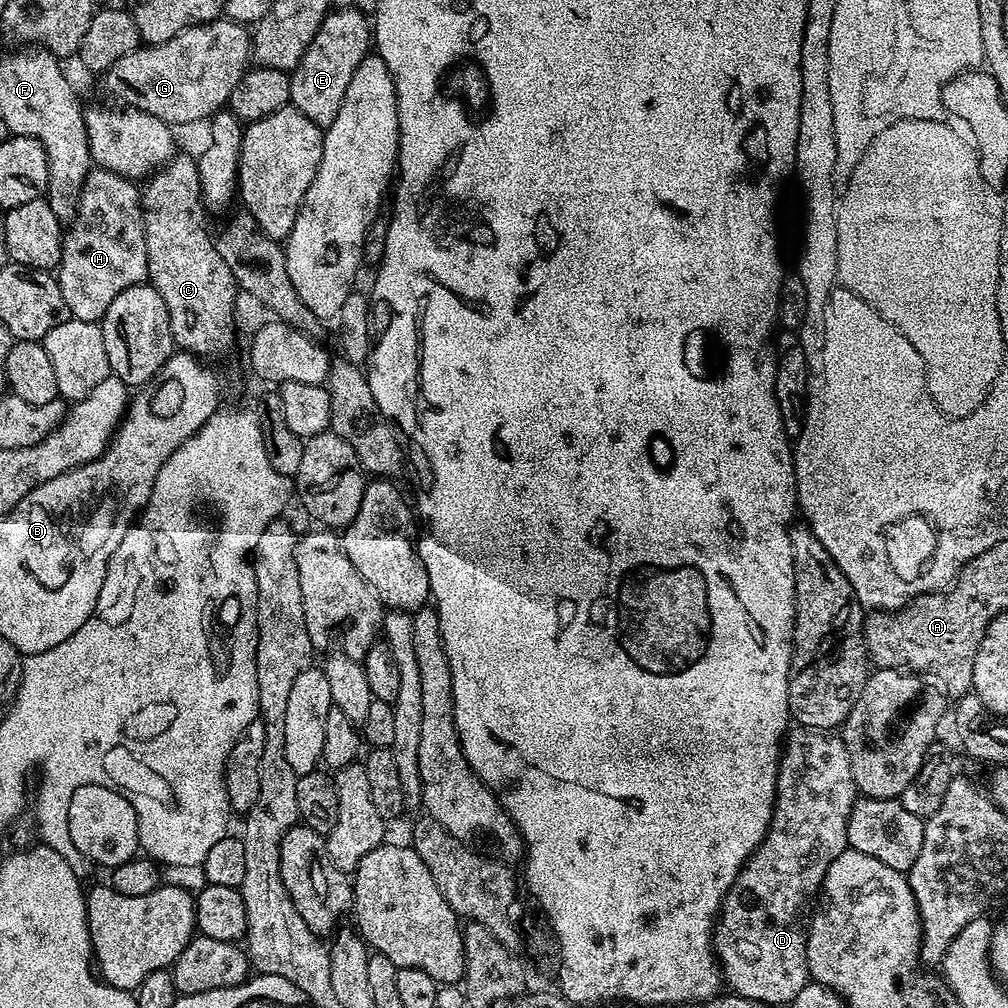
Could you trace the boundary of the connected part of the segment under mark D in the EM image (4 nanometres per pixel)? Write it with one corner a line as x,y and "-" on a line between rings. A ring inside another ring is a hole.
793,727
787,733
780,753
776,801
768,832
724,895
712,933
712,950
719,963
723,983
727,987
729,984
735,995
750,998
762,1006
788,1006
810,982
806,962
808,922
826,870
830,870
830,862
834,862
834,858
849,847
848,819
857,799
850,754
844,745
843,735
818,728

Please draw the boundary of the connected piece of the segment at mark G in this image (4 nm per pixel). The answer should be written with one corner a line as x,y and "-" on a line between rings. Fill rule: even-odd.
221,18
218,20
212,20
208,24
195,24
190,26
186,30
182,30
178,34
174,34
174,38
170,38
166,42
161,44
149,44
147,46
141,46
136,49
135,52
126,54
122,58
118,58
118,62
114,62
109,66
108,71
103,73
102,80
104,80
104,88
112,96
117,96
121,105
129,108
137,108
143,112
149,112
154,114
154,118
162,118
162,122
171,124
173,126
179,126
179,124
196,124
199,120
207,121
209,118
216,115
227,105
231,92
234,91
234,86
238,86
238,82
242,78
242,74
247,72
250,67
250,61
252,60
252,38
249,29
245,25
237,24
234,20
227,18

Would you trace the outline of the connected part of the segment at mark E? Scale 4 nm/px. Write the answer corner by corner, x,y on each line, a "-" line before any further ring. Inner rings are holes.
342,7
329,11
322,26
318,26
318,34
314,34
314,42
306,46
302,62
298,62
298,66
290,73
291,107
306,114
306,118
310,118
310,122
322,130
327,130
334,118
338,118
338,110
342,110
342,98
346,98
346,86
350,86
350,78
354,78
358,62
370,55
373,40
374,28
365,13
356,8

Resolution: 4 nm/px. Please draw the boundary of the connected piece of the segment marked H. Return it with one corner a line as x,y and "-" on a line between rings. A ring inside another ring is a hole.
93,167
91,171
89,171
86,182
82,186
82,194
76,207
76,216
73,218
72,223
67,225
64,234
64,245
62,246
62,254
60,255
60,263
58,265
58,279
60,289
62,290
62,298
66,298
69,317
74,320
85,320
91,324
104,319
106,310
110,310
110,302
114,302
114,298
118,298
118,294
122,294
122,290
126,290
135,284
143,284
148,280
148,259
146,258
146,234
144,233
142,192
133,181
122,178
118,174
114,174
105,168

